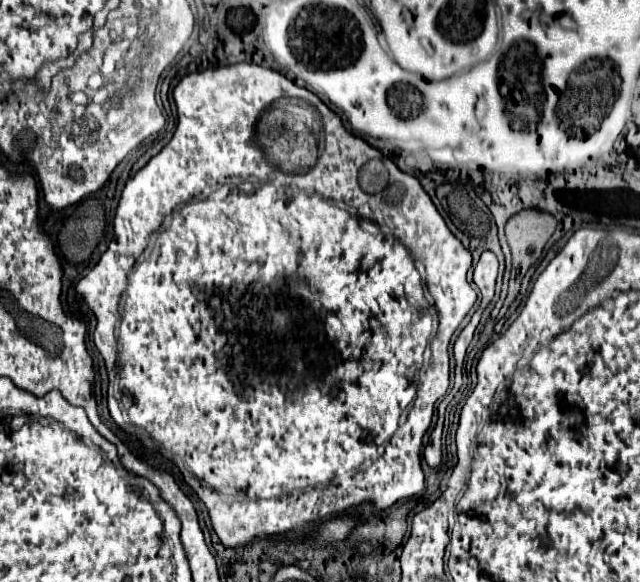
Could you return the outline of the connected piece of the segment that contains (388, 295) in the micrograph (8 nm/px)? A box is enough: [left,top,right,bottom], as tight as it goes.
[76,63,476,547]

